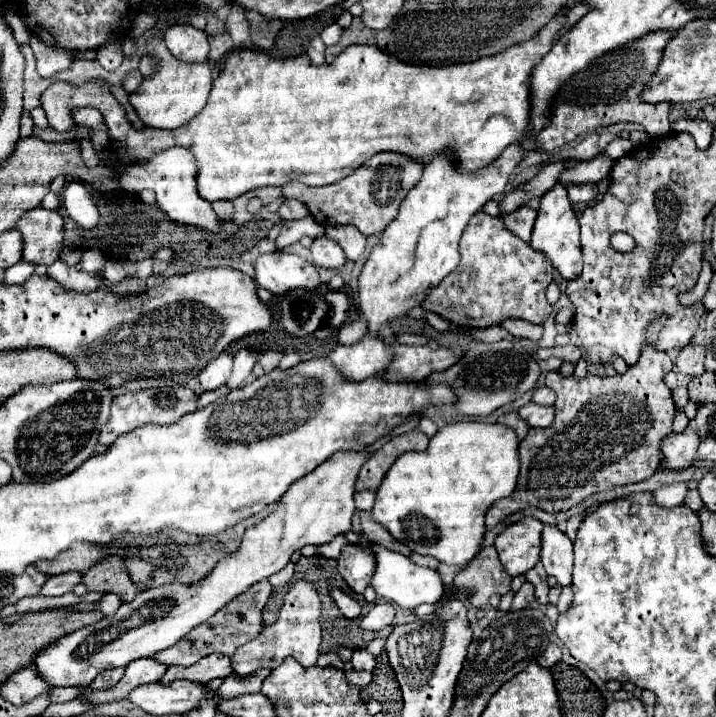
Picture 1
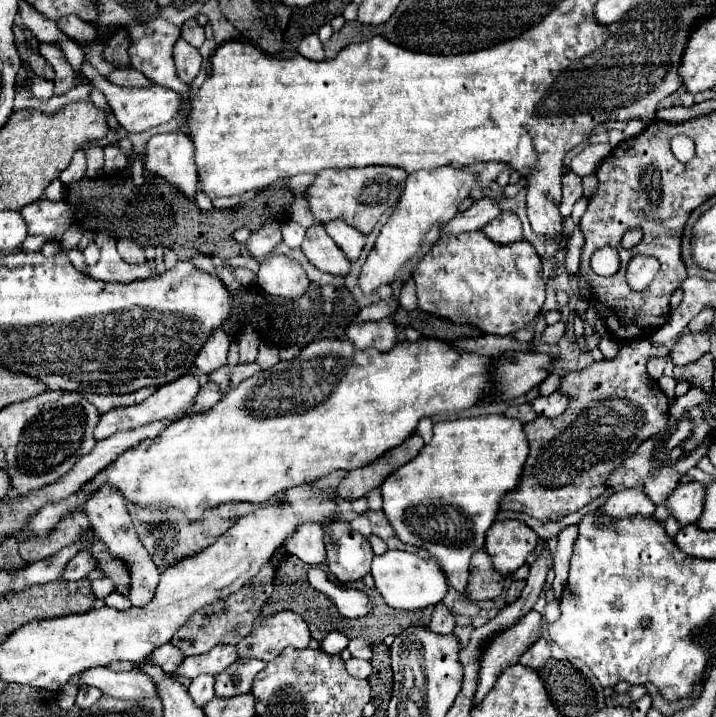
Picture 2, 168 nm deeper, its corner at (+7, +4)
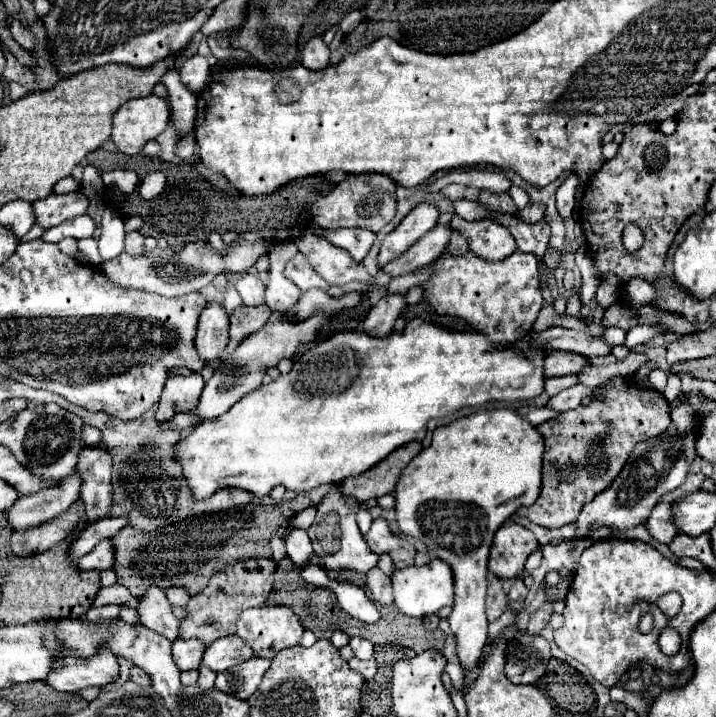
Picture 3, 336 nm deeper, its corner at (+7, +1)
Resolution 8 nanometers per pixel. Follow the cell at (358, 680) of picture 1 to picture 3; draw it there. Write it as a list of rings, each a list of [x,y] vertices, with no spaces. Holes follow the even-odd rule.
[[[352,658],[350,662],[350,668],[352,670],[356,670],[356,672],[360,672],[366,680],[370,680],[370,678],[374,678],[374,674],[377,673],[377,662],[374,658],[370,658],[370,660],[360,660],[360,658]]]

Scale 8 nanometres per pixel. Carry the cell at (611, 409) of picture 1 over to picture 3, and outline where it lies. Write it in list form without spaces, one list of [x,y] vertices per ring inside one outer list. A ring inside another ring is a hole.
[[[618,376],[600,386],[600,392],[604,394],[602,400],[592,400],[586,416],[576,420],[548,420],[538,426],[546,442],[542,494],[530,508],[518,510],[520,516],[528,516],[538,526],[560,528],[574,522],[596,494],[610,488],[634,446],[660,436],[670,426],[670,406],[656,390],[624,384],[624,378]]]

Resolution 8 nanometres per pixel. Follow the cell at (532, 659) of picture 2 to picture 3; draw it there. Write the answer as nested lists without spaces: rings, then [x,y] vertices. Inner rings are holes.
[[[518,630],[506,646],[506,676],[514,684],[536,684],[550,660],[550,644],[542,636]]]

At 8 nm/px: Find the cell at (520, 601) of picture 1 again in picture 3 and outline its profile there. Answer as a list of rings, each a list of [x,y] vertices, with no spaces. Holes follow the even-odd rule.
[[[516,578],[516,580],[514,580],[514,584],[512,584],[512,588],[510,588],[510,592],[508,592],[508,600],[510,600],[510,602],[524,600],[524,598],[526,598],[526,594],[528,594],[528,588],[524,586],[524,582],[522,582],[520,578]]]

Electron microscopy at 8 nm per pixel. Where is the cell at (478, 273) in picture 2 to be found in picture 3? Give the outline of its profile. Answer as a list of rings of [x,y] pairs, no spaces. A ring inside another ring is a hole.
[[[518,250],[500,262],[486,262],[472,252],[460,258],[440,256],[432,278],[424,284],[424,298],[438,314],[458,316],[492,342],[510,344],[532,330],[542,308],[538,260]]]

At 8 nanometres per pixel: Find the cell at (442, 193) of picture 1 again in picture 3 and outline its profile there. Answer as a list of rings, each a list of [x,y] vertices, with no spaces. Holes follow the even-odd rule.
[[[418,204],[402,222],[396,230],[392,230],[392,234],[388,234],[382,242],[380,254],[378,254],[378,264],[384,266],[386,262],[398,258],[402,252],[406,252],[412,244],[416,244],[420,240],[420,236],[424,236],[430,228],[436,226],[440,212],[436,206],[430,204]]]

